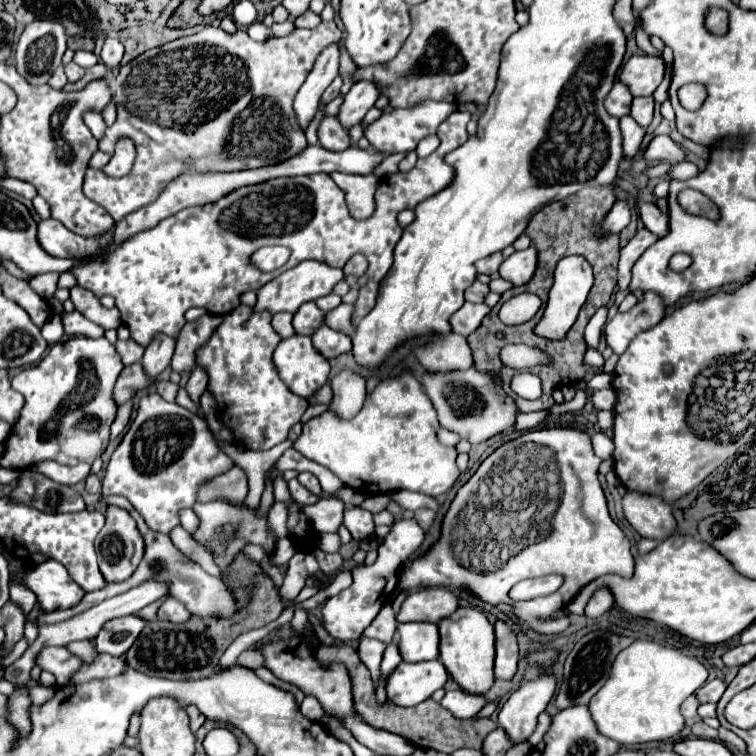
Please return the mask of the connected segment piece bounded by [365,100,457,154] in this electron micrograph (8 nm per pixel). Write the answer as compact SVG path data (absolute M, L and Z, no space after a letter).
M423 100L409 108L393 108L391 114L383 114L379 120L375 120L365 128L365 138L371 142L371 146L375 146L377 152L383 152L383 154L411 152L425 136L435 134L439 124L455 110L457 110L455 104L435 102L435 100Z

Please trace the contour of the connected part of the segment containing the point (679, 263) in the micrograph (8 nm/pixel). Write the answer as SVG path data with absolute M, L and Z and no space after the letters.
M684 253L675 254L669 262L669 267L677 272L685 270L691 265L692 259L689 255Z

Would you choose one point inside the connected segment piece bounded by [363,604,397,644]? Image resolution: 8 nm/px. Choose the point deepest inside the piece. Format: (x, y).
(383, 627)

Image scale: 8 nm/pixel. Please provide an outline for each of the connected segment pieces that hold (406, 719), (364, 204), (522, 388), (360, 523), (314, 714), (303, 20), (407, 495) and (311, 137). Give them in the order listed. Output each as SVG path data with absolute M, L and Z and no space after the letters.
M347 644L319 646L315 650L315 658L321 662L321 666L329 666L331 662L345 664L345 668L349 672L349 678L351 678L351 686L353 686L353 708L355 708L355 714L365 720L365 724L369 724L373 728L393 732L393 734L399 734L399 736L407 738L409 742L413 742L417 748L431 748L431 750L437 750L437 752L447 752L447 754L455 752L457 748L477 748L479 750L483 736L497 728L497 724L491 718L459 720L451 712L447 712L443 706L433 702L431 698L421 702L419 706L413 706L413 708L403 708L403 706L397 706L397 704L393 704L389 700L385 704L379 704L377 696L375 696L375 686L373 686L373 678L371 678L369 670L357 658L357 650L353 650Z
M333 172L331 178L335 180L335 184L349 196L347 198L347 204L349 204L349 210L355 218L367 218L371 216L373 208L375 208L375 202L373 202L373 192L379 184L377 176L373 174L339 174L339 172Z
M519 372L511 380L511 390L527 400L537 400L541 396L541 380L531 372Z
M355 506L351 510L345 512L345 520L343 520L345 528L351 532L355 542L361 540L371 540L375 536L375 522L373 522L373 514Z
M305 696L305 700L301 702L301 712L305 716L309 716L311 720L317 720L323 716L323 706L319 704L319 700L315 696Z
M307 10L303 16L297 16L297 18L293 20L295 28L315 28L319 22L321 22L319 16L313 14L313 12L309 12L309 10Z
M398 490L391 492L389 495L392 501L411 511L416 511L420 508L429 508L437 512L440 508L433 497L417 494L409 490Z
M320 100L317 114L315 115L315 118L313 118L313 120L311 121L311 124L309 124L309 128L307 128L307 130L305 131L305 136L310 146L316 145L318 143L317 130L320 121L324 118L323 106L325 105L326 104L323 104L323 101Z

